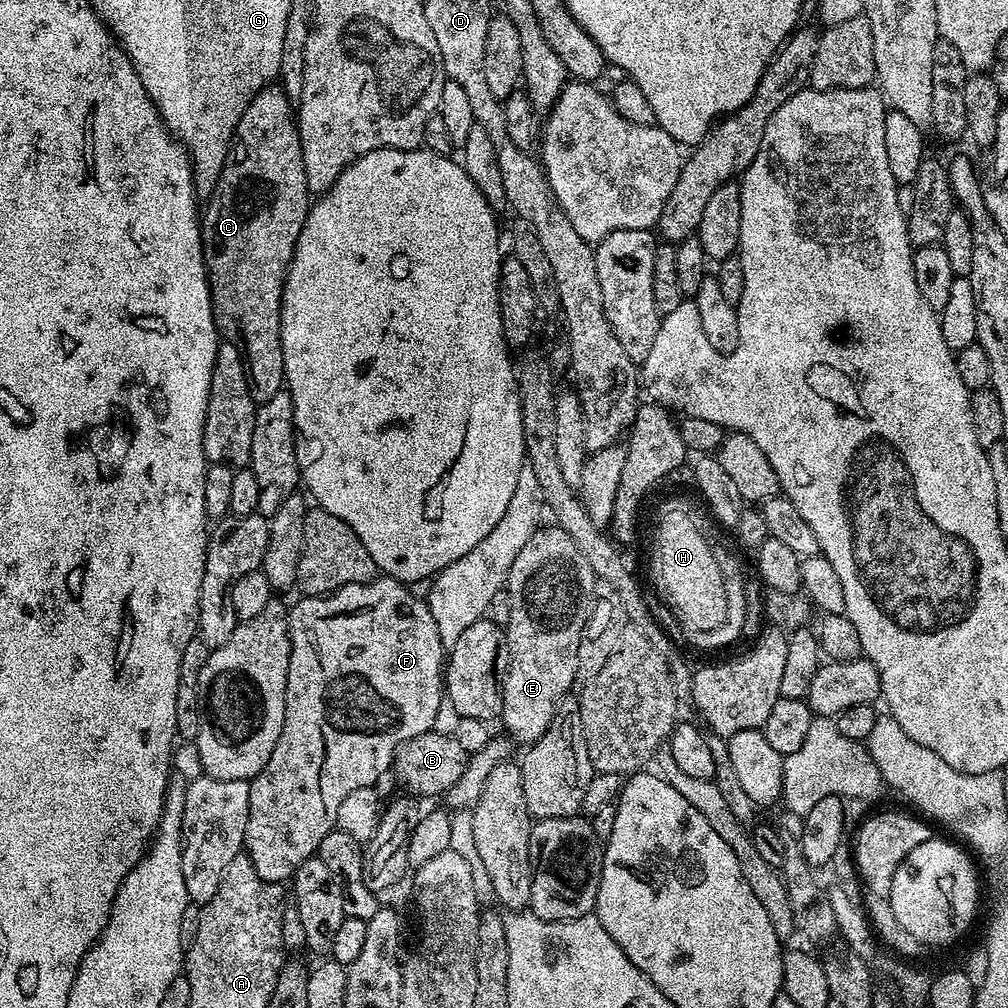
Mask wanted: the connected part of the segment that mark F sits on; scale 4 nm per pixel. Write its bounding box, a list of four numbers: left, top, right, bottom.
[243,578,446,885]

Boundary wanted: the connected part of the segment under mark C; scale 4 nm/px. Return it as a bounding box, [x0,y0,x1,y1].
[200,86,310,406]

